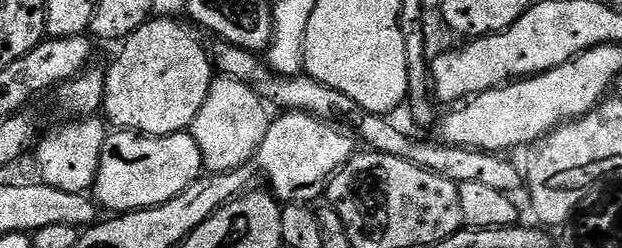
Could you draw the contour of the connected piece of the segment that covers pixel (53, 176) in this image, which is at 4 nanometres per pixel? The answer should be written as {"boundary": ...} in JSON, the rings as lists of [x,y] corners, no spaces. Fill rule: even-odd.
{"boundary":[[[74,118],[69,122],[62,122],[66,124],[52,129],[47,136],[45,133],[37,141],[36,153],[38,152],[38,172],[42,175],[39,176],[41,183],[56,186],[56,190],[68,190],[68,194],[89,193],[93,189],[100,166],[100,154],[104,150],[104,142],[108,135],[107,125],[99,120]]]}

